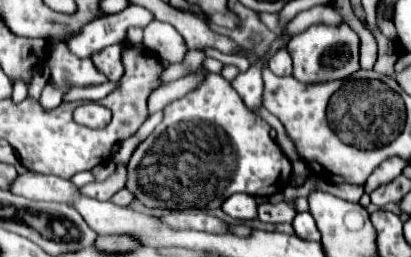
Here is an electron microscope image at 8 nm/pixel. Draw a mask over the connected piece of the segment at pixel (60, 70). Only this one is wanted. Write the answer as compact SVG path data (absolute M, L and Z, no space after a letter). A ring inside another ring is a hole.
M61 41L53 49L48 60L51 74L50 80L54 85L97 85L105 83L101 71L95 69L91 59L81 59L69 51L69 47Z

